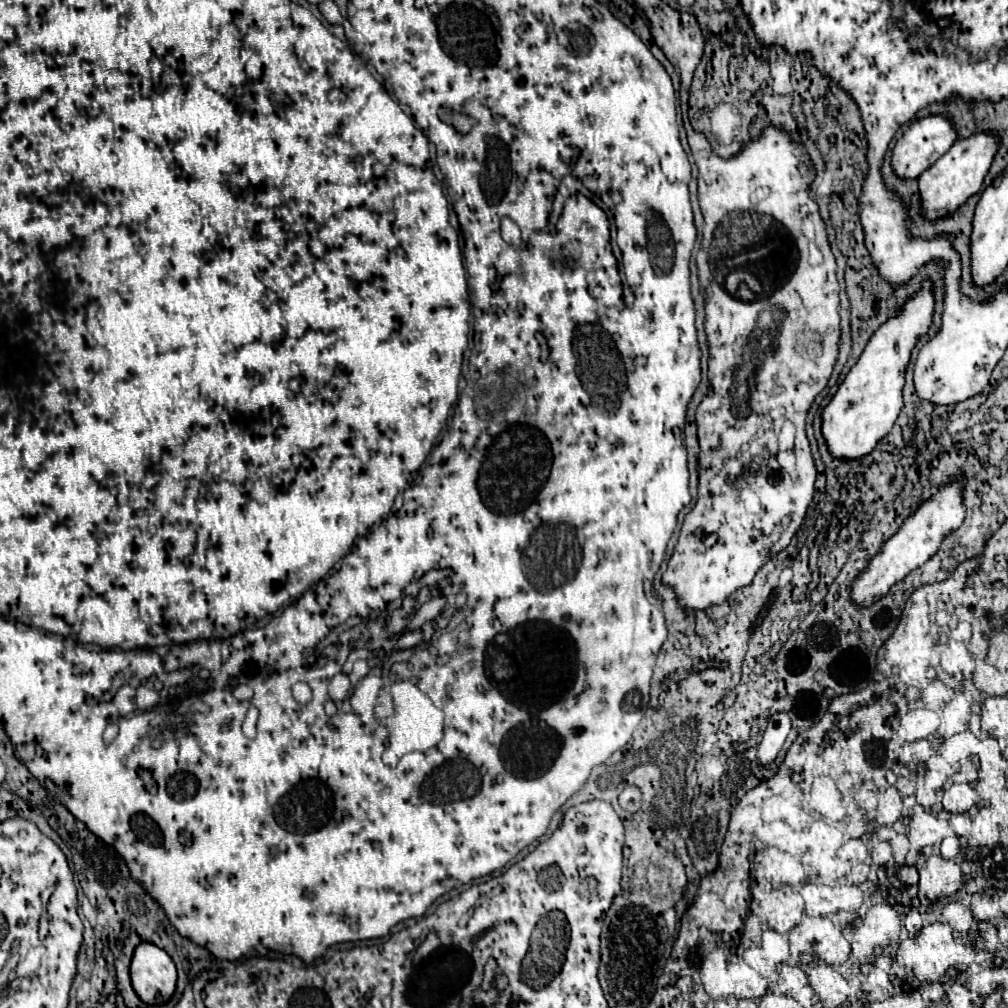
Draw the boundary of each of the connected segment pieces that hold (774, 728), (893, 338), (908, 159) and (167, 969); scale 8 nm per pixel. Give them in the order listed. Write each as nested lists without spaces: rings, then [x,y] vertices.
[[[776,712],[770,722],[768,722],[768,728],[764,732],[764,740],[760,742],[758,746],[758,758],[762,762],[768,762],[768,760],[774,760],[778,750],[782,748],[788,732],[792,728],[792,720],[788,714],[784,712]]]
[[[922,282],[920,290],[908,296],[898,314],[888,318],[866,344],[862,356],[844,378],[842,386],[822,412],[822,434],[836,458],[860,458],[888,434],[902,410],[902,390],[910,354],[922,334],[928,334],[934,318],[934,284]]]
[[[932,114],[922,120],[916,120],[904,136],[896,142],[892,154],[892,166],[902,178],[918,178],[926,168],[930,168],[956,140],[956,126],[944,114]]]
[[[140,944],[132,958],[132,986],[146,1004],[164,1004],[176,990],[176,966],[172,958],[154,944]]]

